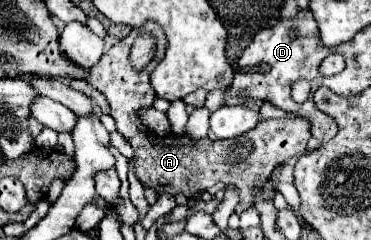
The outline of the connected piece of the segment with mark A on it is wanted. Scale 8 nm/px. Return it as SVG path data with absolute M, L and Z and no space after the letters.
M134 28L130 36L122 38L116 46L112 46L102 60L88 70L86 82L94 88L98 88L106 100L110 102L110 116L116 120L118 132L128 138L132 148L136 150L136 176L142 182L144 188L154 188L158 194L184 194L186 198L194 198L198 192L204 192L212 188L214 184L222 182L224 186L232 186L238 190L238 204L234 208L236 214L242 214L246 208L254 204L254 196L262 190L262 184L270 178L272 170L288 162L292 156L300 156L306 150L310 128L308 120L304 118L272 118L272 120L260 120L256 128L252 128L244 136L236 136L230 140L210 140L210 138L190 138L186 134L166 134L158 136L150 132L142 120L140 112L144 108L150 108L156 92L150 84L150 76L144 76L142 72L134 72L130 68L130 48L136 36L148 30Z

